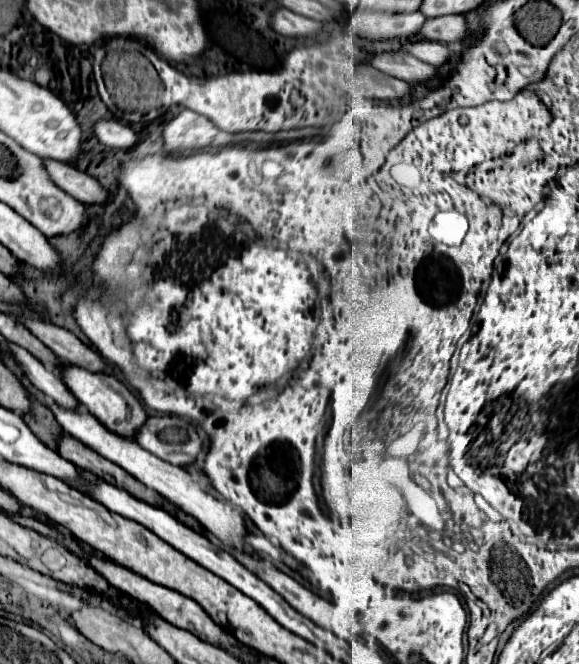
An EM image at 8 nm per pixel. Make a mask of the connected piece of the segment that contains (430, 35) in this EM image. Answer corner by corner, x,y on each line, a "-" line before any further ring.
458,14
426,18
418,36
426,40
436,40
436,42
454,42
466,36
466,20
464,16
458,16

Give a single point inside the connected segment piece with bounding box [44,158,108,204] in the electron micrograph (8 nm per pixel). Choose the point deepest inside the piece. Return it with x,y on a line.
85,188

